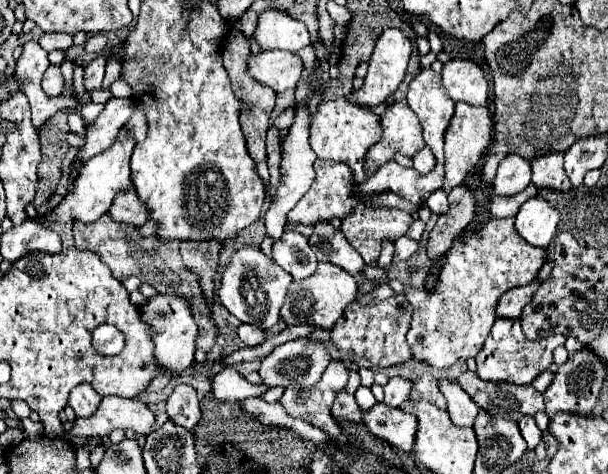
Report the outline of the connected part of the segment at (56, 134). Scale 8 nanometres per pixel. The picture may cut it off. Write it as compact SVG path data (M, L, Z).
M56 112L38 130L42 162L38 168L40 178L36 182L36 198L34 198L36 208L46 204L50 196L56 192L58 180L62 176L62 162L66 152L70 150L70 144L66 140L68 134L70 134L70 126L64 112Z

